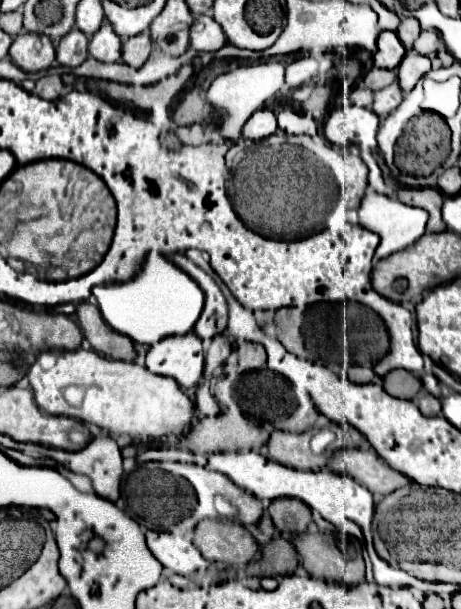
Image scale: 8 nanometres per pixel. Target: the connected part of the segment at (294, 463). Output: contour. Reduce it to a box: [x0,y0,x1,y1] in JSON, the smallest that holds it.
[266,430,328,470]

